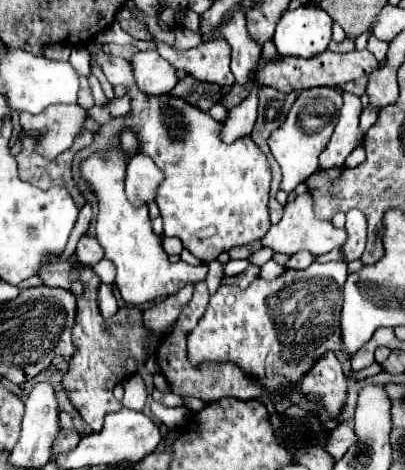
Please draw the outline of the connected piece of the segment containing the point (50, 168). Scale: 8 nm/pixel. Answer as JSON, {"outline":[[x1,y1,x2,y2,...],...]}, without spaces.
{"outline":[[84,134,78,136,78,140,74,142,74,148,70,152,64,152,62,156,58,156,58,160,46,160,42,156,38,156,34,152,34,140,26,138,24,140,24,150,16,156,18,162,18,172,20,178,38,186,38,188,50,188,50,186,66,186,70,194,74,194,74,200,78,204,78,208,84,206,84,198,78,192,76,182,72,180,70,174,70,164,72,158,78,150,82,150,84,146,88,146,92,142,92,134]]}

